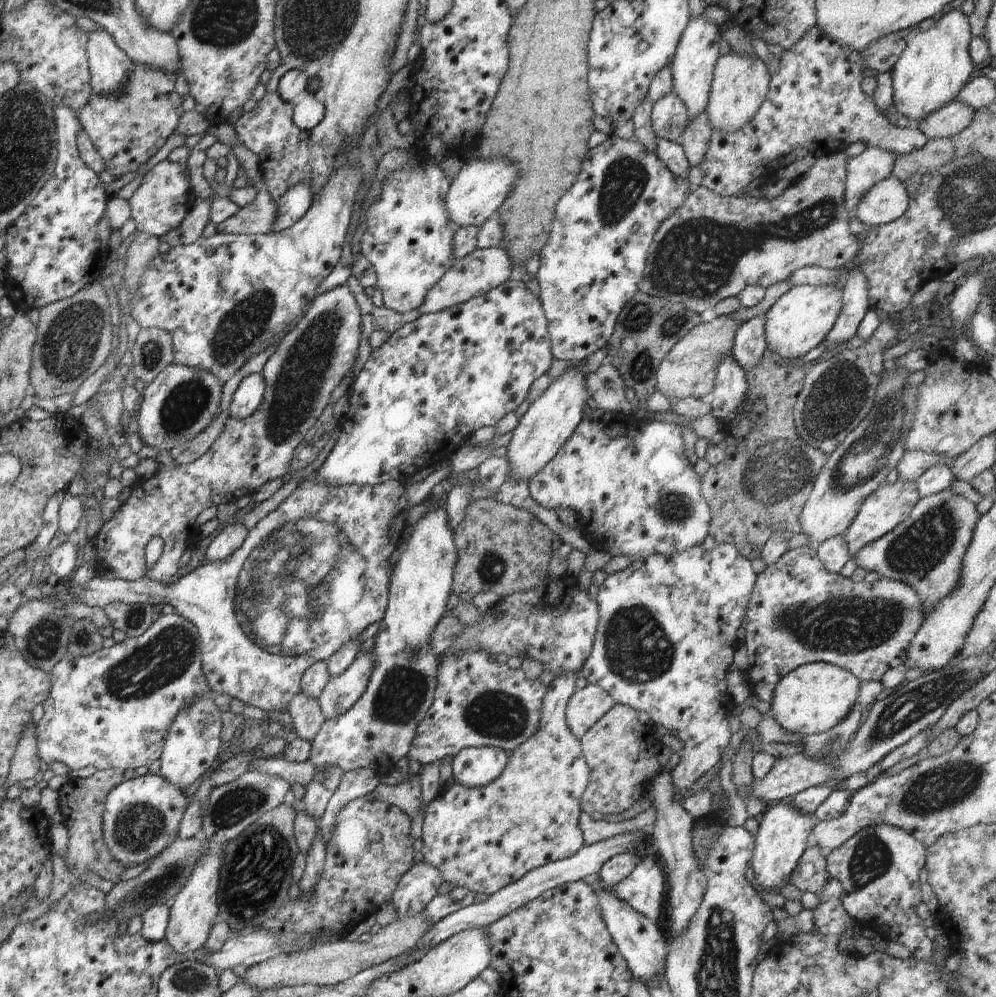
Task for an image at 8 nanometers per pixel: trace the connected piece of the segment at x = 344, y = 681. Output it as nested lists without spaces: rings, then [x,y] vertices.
[[[372,651],[366,652],[360,654],[340,676],[329,676],[328,684],[317,699],[325,720],[342,716],[360,700],[374,666],[376,662],[372,658]]]

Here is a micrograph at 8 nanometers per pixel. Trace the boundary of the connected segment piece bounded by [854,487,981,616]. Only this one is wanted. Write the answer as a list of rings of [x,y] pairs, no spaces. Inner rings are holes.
[[[949,487],[921,498],[904,522],[879,540],[860,548],[854,560],[858,568],[864,568],[866,573],[876,572],[880,578],[908,584],[908,588],[916,592],[924,616],[928,616],[940,600],[944,600],[950,592],[956,592],[962,574],[962,560],[980,517],[976,504]]]

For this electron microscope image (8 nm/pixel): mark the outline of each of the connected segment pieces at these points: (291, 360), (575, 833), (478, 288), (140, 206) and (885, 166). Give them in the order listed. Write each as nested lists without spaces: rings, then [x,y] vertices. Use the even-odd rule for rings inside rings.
[[[346,284],[338,286],[337,288],[332,288],[332,290],[324,292],[324,294],[320,294],[320,296],[316,297],[314,301],[312,301],[312,304],[308,307],[308,311],[305,313],[306,314],[298,320],[298,324],[296,324],[296,326],[292,328],[292,330],[290,330],[281,340],[280,345],[276,348],[276,352],[268,358],[268,362],[266,362],[266,365],[261,372],[262,376],[264,376],[264,384],[266,384],[267,392],[263,396],[260,407],[256,408],[256,411],[253,414],[250,414],[250,416],[248,416],[245,420],[236,420],[236,418],[229,416],[222,432],[220,433],[220,436],[218,436],[214,444],[210,446],[206,454],[204,454],[201,458],[198,458],[195,462],[192,462],[191,464],[179,464],[176,462],[177,464],[174,463],[173,466],[161,464],[158,471],[150,479],[138,478],[129,491],[126,492],[120,506],[120,510],[116,512],[116,516],[110,518],[108,522],[103,523],[99,533],[92,538],[94,548],[96,548],[97,552],[96,557],[100,558],[100,562],[102,562],[104,566],[108,566],[108,568],[110,568],[110,570],[118,576],[118,579],[134,582],[136,580],[140,580],[140,578],[144,578],[144,576],[148,576],[150,580],[160,582],[160,584],[166,585],[168,582],[171,582],[178,575],[178,569],[180,568],[179,561],[185,549],[194,548],[197,544],[197,540],[201,538],[199,530],[200,526],[196,525],[196,519],[200,513],[212,506],[218,507],[220,504],[235,503],[246,495],[252,496],[260,489],[261,486],[264,486],[264,484],[270,480],[274,480],[275,478],[283,478],[288,475],[289,463],[293,458],[294,450],[296,450],[298,444],[304,440],[304,436],[308,434],[308,430],[310,430],[310,428],[312,428],[312,426],[314,426],[314,424],[316,424],[316,422],[320,419],[323,411],[328,407],[332,392],[355,364],[355,361],[357,360],[356,358],[359,349],[359,342],[362,338],[360,334],[362,331],[360,326],[362,323],[360,310],[358,308],[356,298],[353,296],[352,292],[350,292],[350,288],[348,288]],[[155,536],[162,538],[164,541],[164,552],[162,556],[160,556],[158,562],[156,562],[156,564],[148,570],[145,562],[145,548],[148,542],[150,542],[150,540],[152,540]]]
[[[579,674],[555,676],[547,686],[540,708],[540,723],[536,734],[508,753],[504,771],[486,786],[463,787],[453,783],[444,792],[435,794],[424,812],[422,830],[422,862],[440,872],[440,880],[464,887],[485,898],[499,892],[523,878],[528,872],[550,862],[574,856],[584,846],[583,833],[579,828],[582,814],[581,799],[587,790],[590,772],[580,747],[579,739],[572,734],[565,718],[568,700],[575,692]]]
[[[500,247],[490,249],[476,248],[469,256],[460,262],[456,259],[451,268],[442,276],[442,279],[434,288],[428,290],[424,302],[418,308],[424,314],[441,312],[453,305],[468,302],[472,298],[484,295],[500,284],[510,281],[509,276],[513,265],[510,256]]]
[[[164,160],[150,169],[150,172],[146,172],[142,184],[128,200],[132,212],[131,217],[136,221],[136,231],[159,238],[170,230],[178,228],[196,200],[191,191],[190,180],[188,168],[170,160]]]
[[[868,147],[860,156],[846,158],[845,204],[848,219],[855,215],[862,196],[876,182],[890,176],[894,162],[894,152],[877,147]]]

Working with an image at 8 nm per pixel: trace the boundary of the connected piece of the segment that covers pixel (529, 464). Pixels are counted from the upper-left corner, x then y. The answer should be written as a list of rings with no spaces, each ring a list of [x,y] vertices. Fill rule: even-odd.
[[[577,368],[564,372],[552,384],[548,390],[534,402],[530,403],[530,408],[519,420],[518,426],[514,429],[512,440],[508,442],[506,458],[510,468],[505,482],[526,482],[536,476],[548,462],[564,447],[566,440],[570,439],[572,432],[576,430],[578,424],[585,418],[585,412],[591,406],[588,386],[586,386],[586,376]]]

